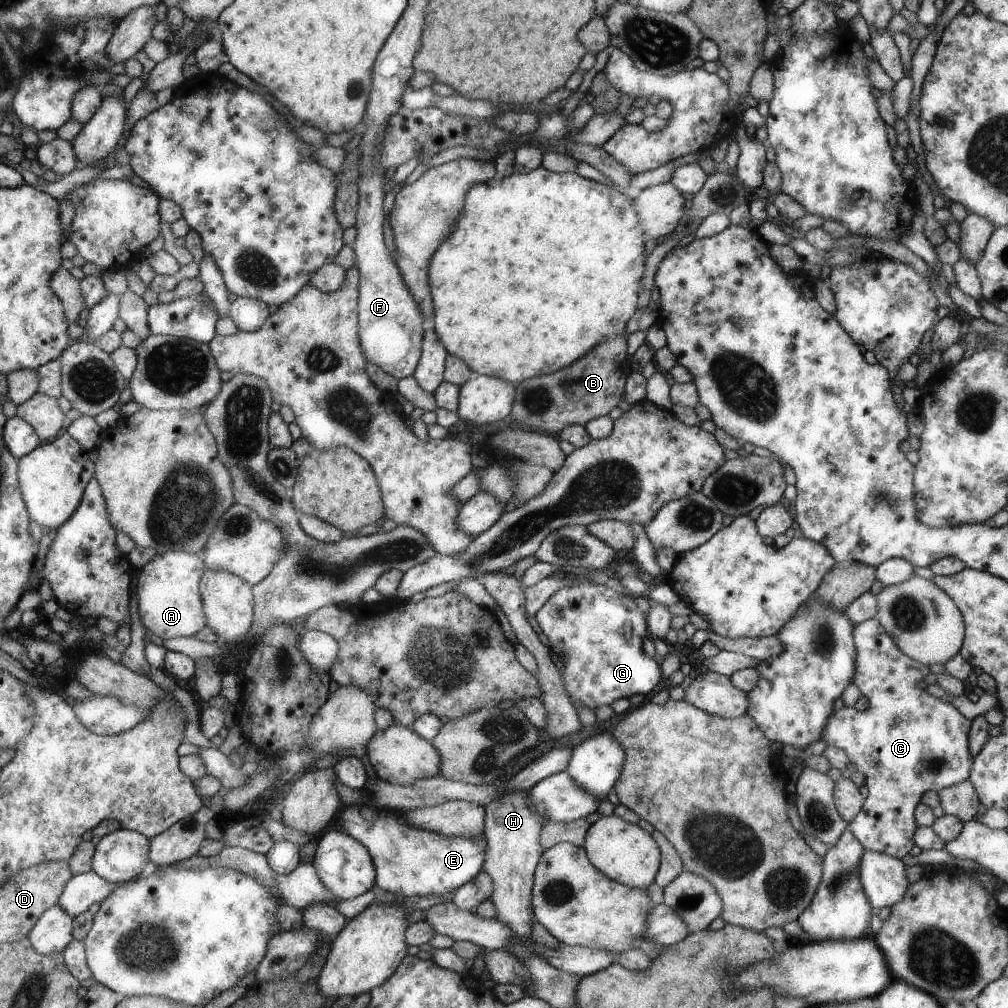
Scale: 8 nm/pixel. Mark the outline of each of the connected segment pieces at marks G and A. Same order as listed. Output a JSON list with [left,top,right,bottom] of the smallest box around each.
[[534,584,661,709],[135,551,208,639]]

